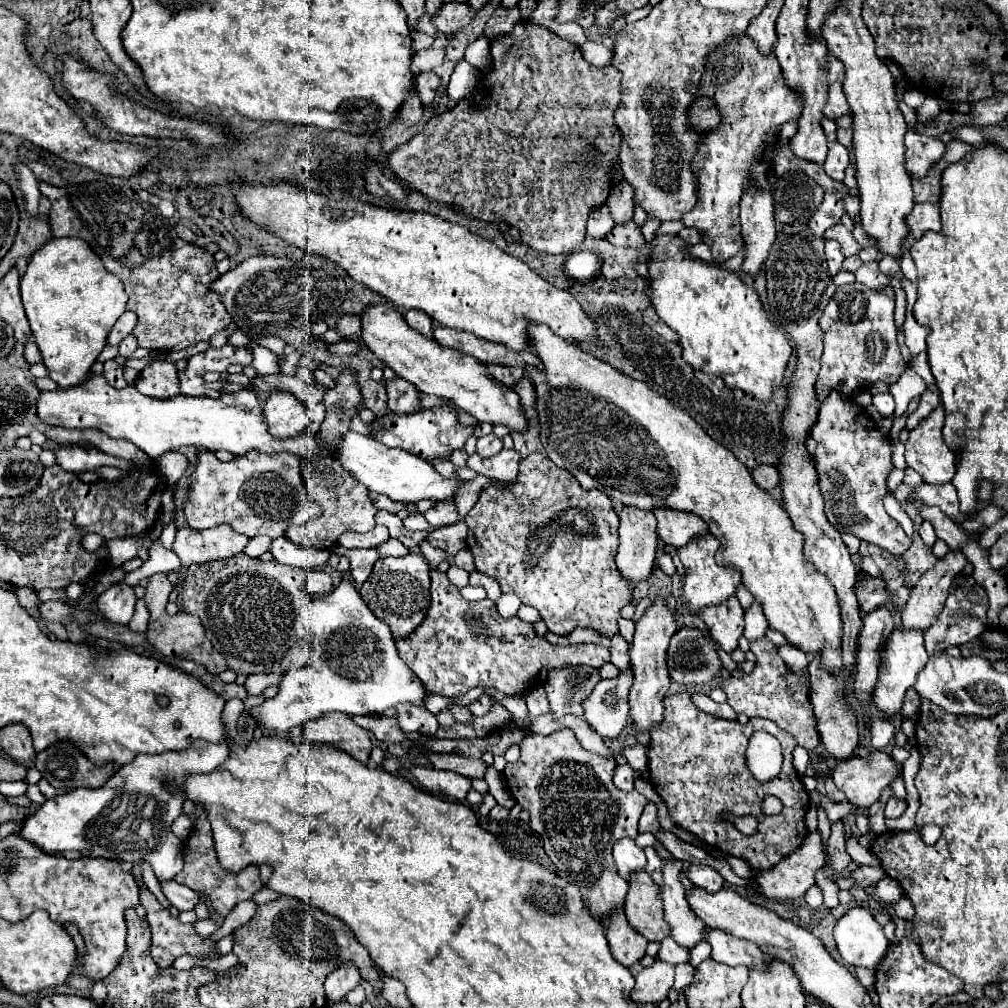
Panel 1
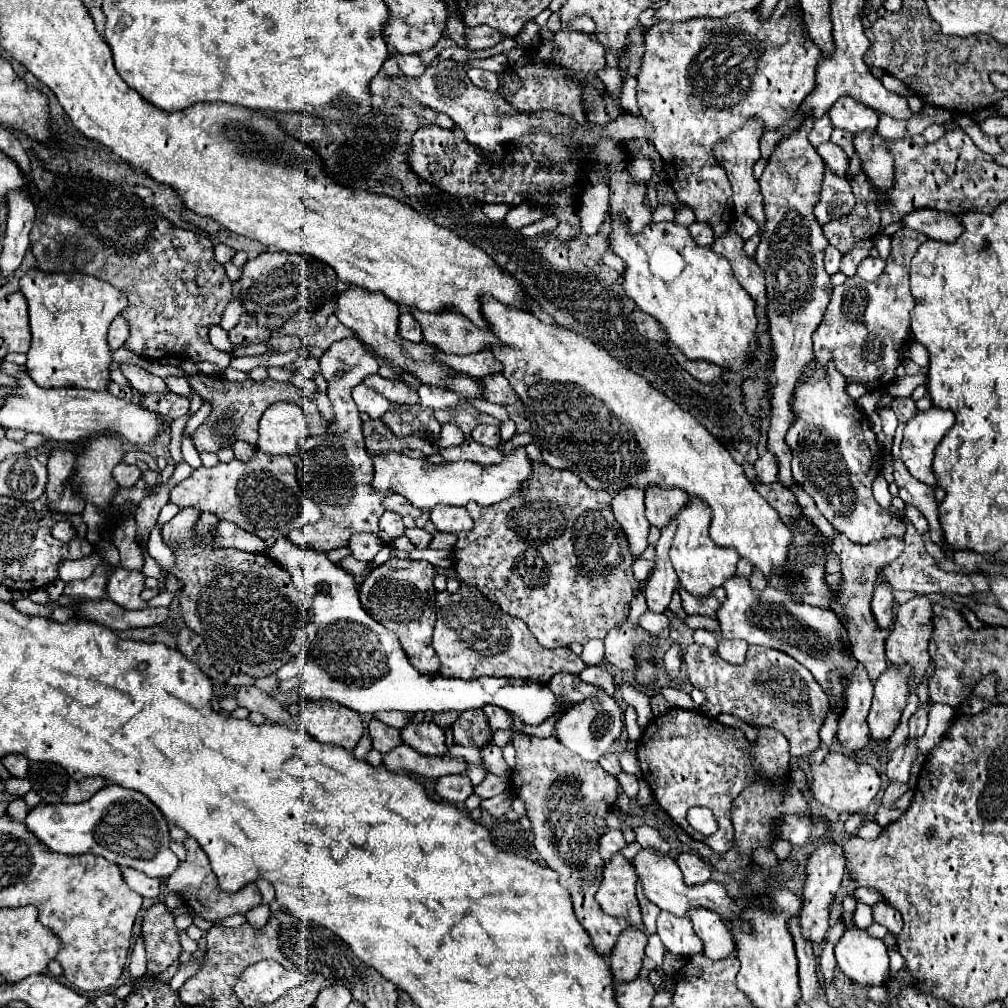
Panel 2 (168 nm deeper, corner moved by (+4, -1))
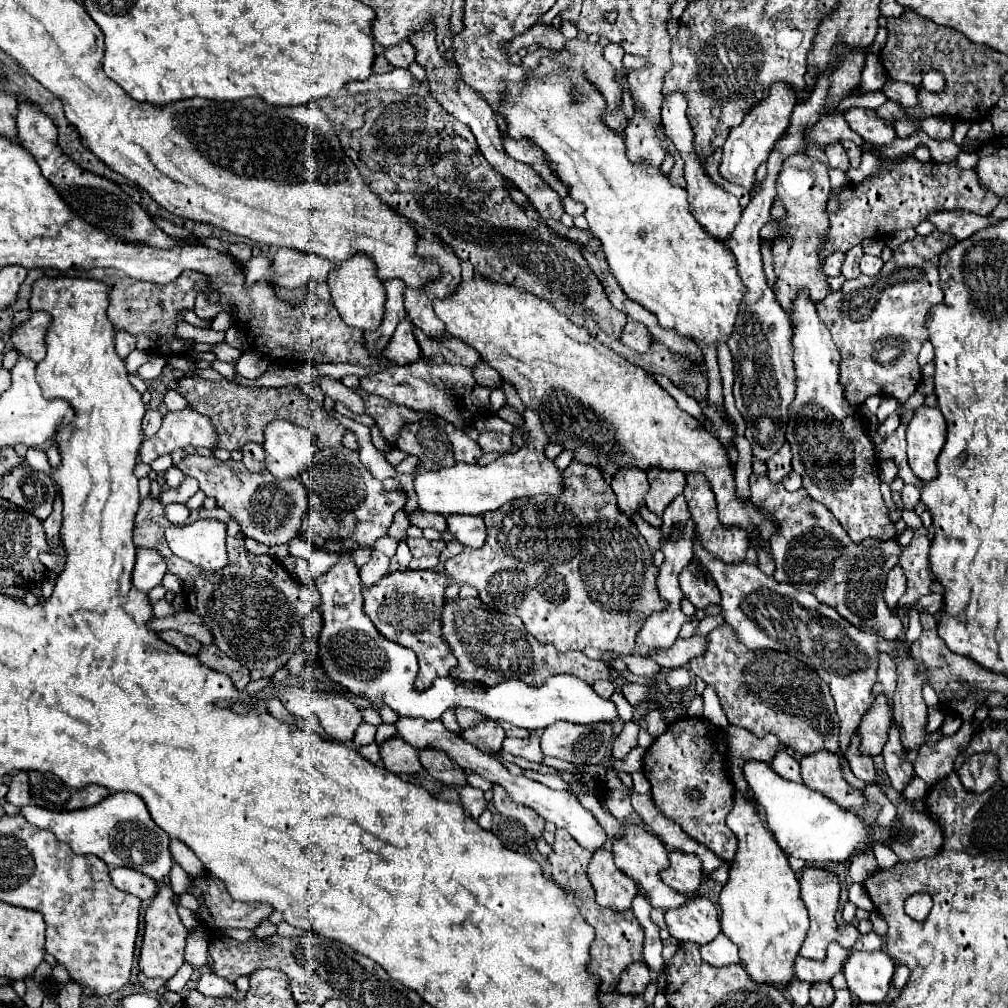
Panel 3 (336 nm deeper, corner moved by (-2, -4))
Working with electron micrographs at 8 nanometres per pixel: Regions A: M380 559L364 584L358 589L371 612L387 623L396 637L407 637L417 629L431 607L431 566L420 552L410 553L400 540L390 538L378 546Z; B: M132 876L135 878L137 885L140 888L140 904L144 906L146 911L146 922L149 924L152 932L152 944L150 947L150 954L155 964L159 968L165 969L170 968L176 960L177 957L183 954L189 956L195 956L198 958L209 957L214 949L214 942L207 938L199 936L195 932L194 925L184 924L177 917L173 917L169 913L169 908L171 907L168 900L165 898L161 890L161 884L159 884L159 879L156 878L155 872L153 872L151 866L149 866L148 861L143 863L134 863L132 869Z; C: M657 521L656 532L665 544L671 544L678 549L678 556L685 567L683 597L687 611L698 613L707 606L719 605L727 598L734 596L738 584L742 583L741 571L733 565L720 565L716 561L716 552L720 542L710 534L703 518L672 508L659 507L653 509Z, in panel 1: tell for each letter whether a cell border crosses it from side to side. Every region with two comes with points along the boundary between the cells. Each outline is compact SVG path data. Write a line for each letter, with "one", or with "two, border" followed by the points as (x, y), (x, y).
A: two, border (409, 553), (399, 556), (380, 557)
B: two, border (140, 864), (141, 880), (156, 899), (167, 909)
C: two, border (708, 533), (692, 537), (678, 549)

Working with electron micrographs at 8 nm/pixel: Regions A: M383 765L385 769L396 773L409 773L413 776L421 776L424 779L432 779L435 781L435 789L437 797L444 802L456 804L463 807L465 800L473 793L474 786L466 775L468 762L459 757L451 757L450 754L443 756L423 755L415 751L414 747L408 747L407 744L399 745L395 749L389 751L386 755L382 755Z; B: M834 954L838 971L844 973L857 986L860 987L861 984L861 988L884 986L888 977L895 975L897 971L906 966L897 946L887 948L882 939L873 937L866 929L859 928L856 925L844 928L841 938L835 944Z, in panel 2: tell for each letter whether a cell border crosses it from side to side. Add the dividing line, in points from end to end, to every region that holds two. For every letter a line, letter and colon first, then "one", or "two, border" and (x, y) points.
A: two, border (465, 774), (445, 774), (435, 781)
B: two, border (888, 948), (887, 956), (889, 959), (890, 975)

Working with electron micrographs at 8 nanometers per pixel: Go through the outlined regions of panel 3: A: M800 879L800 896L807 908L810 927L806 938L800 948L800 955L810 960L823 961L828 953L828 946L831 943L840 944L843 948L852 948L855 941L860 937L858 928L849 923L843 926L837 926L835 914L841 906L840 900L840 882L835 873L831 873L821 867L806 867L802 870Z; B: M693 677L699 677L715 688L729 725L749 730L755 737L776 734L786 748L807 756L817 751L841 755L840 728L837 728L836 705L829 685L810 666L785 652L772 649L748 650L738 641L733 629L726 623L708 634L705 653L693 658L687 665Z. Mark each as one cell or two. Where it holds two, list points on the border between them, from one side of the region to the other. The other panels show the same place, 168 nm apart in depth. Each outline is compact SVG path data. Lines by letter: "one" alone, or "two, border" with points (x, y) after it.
A: one
B: one

